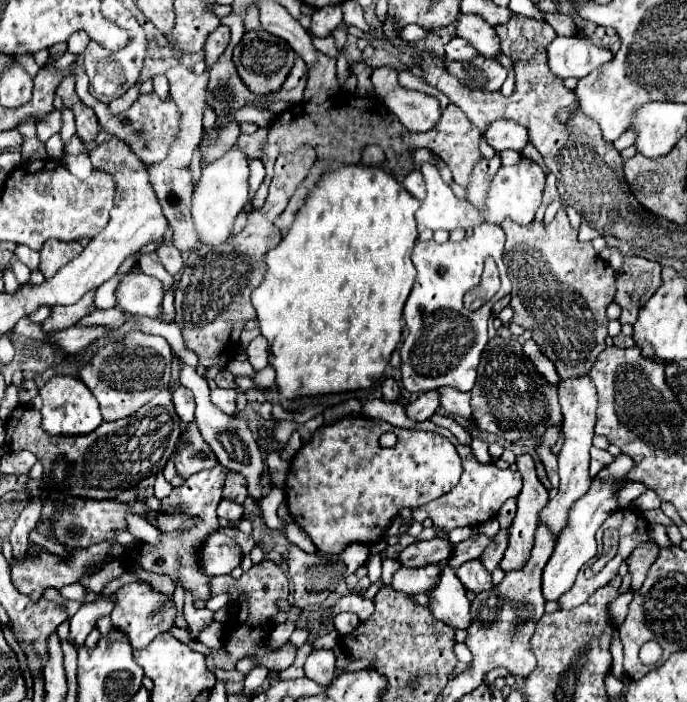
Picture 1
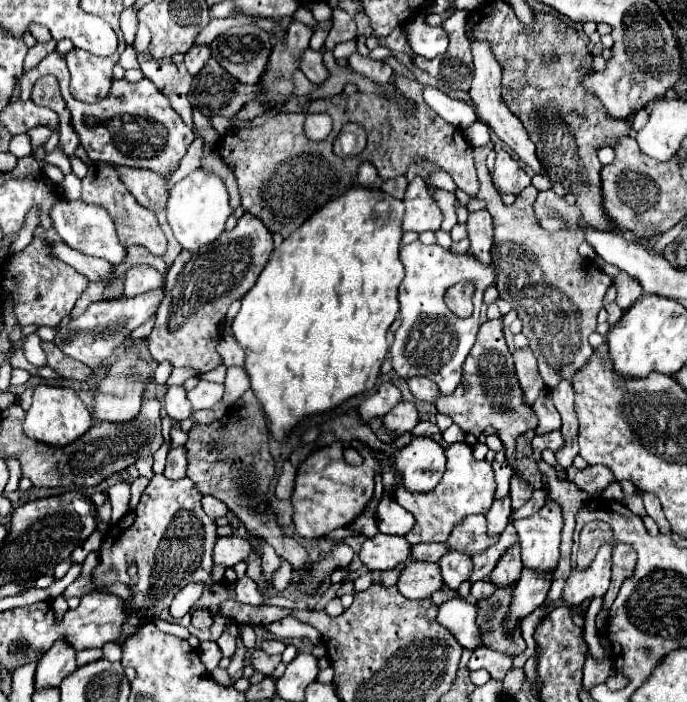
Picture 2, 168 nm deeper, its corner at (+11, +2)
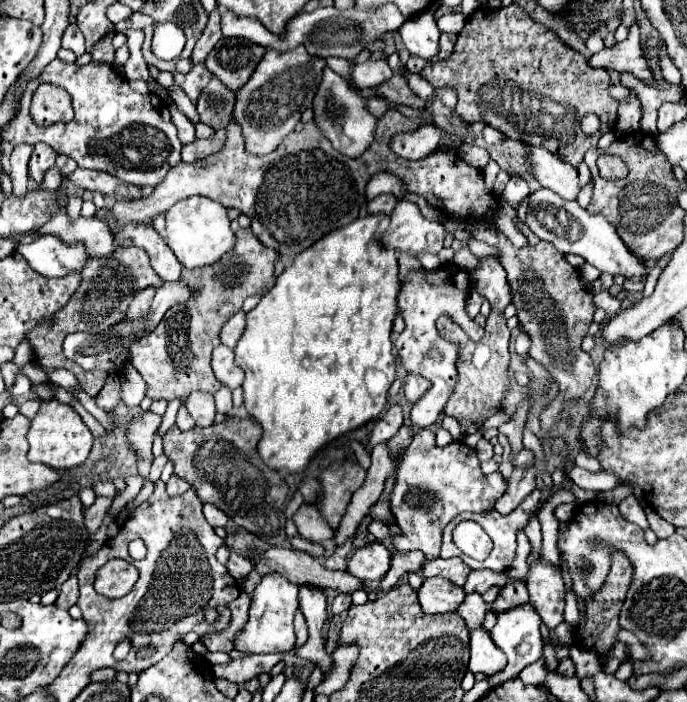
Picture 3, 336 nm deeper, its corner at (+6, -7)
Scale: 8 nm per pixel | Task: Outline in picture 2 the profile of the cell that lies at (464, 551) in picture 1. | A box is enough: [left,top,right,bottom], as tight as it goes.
[412,543,450,563]

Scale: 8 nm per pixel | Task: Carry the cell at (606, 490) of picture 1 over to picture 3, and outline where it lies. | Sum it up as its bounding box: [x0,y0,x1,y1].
[491,604,543,680]

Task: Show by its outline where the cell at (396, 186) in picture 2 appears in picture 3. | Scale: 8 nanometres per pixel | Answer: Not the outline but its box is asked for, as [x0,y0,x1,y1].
[367,194,395,214]

